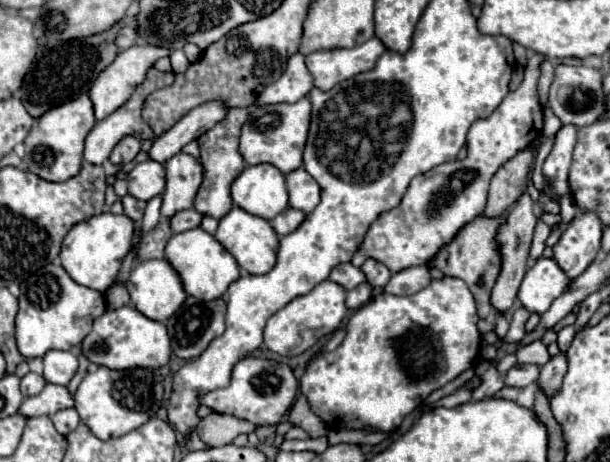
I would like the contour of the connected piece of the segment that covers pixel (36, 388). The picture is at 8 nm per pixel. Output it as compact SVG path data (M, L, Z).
M29 372L25 378L21 378L21 392L23 392L25 398L27 396L35 396L45 388L45 384L47 384L47 380L41 374Z

